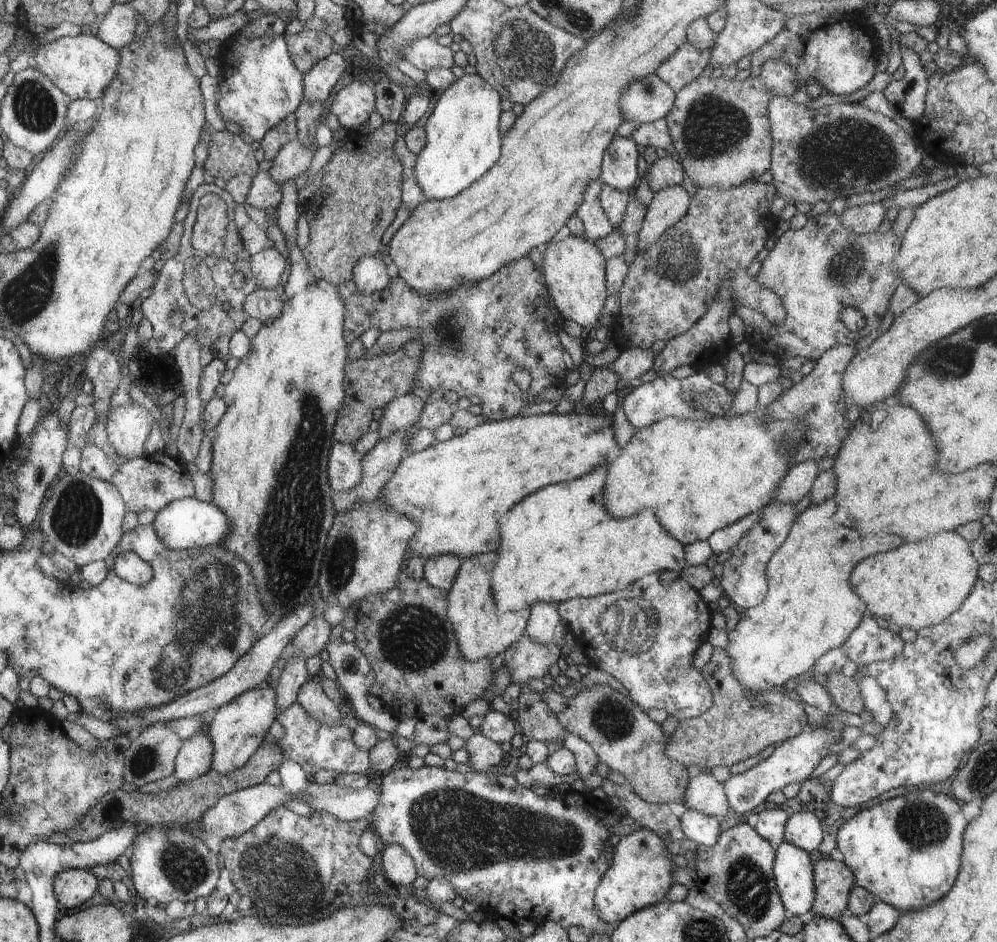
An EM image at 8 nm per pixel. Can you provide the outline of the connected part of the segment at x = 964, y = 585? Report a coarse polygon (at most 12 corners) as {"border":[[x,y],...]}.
{"border":[[956,531],[850,573],[877,620],[920,630],[962,606],[978,561]]}

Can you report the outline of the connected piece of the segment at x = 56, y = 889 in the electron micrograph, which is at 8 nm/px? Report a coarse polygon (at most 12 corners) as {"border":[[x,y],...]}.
{"border":[[69,868],[55,875],[59,906],[76,908],[98,890],[90,871]]}

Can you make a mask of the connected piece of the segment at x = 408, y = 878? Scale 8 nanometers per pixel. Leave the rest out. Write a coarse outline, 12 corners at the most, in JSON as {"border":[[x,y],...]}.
{"border":[[382,846],[383,876],[398,888],[419,874],[407,850]]}

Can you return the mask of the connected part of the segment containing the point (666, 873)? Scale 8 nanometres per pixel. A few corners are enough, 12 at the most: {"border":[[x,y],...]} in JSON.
{"border":[[640,829],[620,838],[596,890],[607,923],[665,899],[672,854]]}

